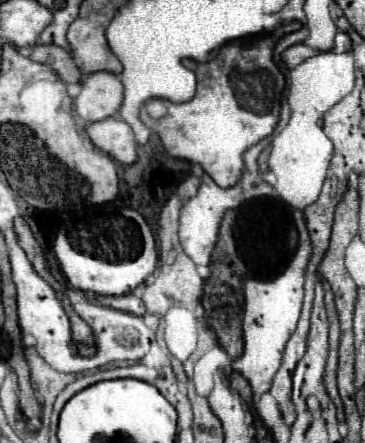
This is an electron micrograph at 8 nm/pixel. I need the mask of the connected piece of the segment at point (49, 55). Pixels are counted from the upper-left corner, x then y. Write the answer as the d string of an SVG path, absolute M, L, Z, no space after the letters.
M52 44L50 46L34 46L30 58L34 62L42 62L42 64L52 66L66 84L74 84L74 82L82 80L82 72L74 64L72 54L60 46L52 46Z

